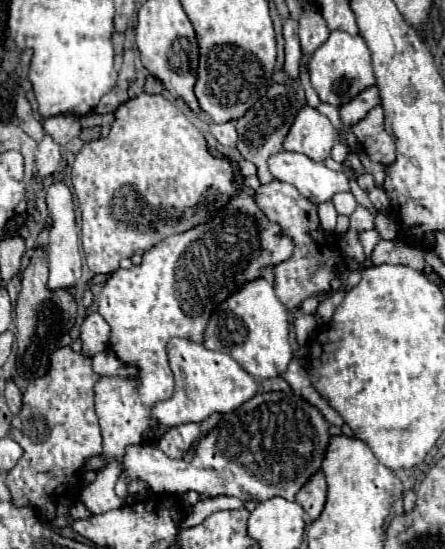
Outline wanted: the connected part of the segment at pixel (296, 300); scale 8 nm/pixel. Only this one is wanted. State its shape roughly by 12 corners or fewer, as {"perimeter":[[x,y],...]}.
{"perimeter":[[292,184],[256,190],[260,210],[294,240],[274,268],[292,310],[326,292],[342,260],[316,204]]}

